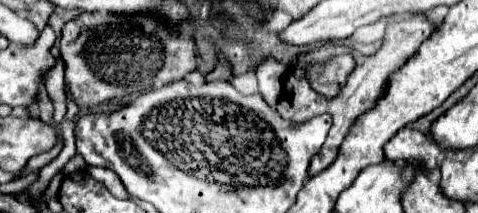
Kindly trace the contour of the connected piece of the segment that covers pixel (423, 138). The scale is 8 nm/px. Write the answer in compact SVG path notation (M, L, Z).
M410 127L400 129L394 135L394 139L390 139L384 145L384 153L386 159L394 163L400 161L418 163L426 169L426 173L434 173L442 161L442 149L438 147L438 143L430 135Z

